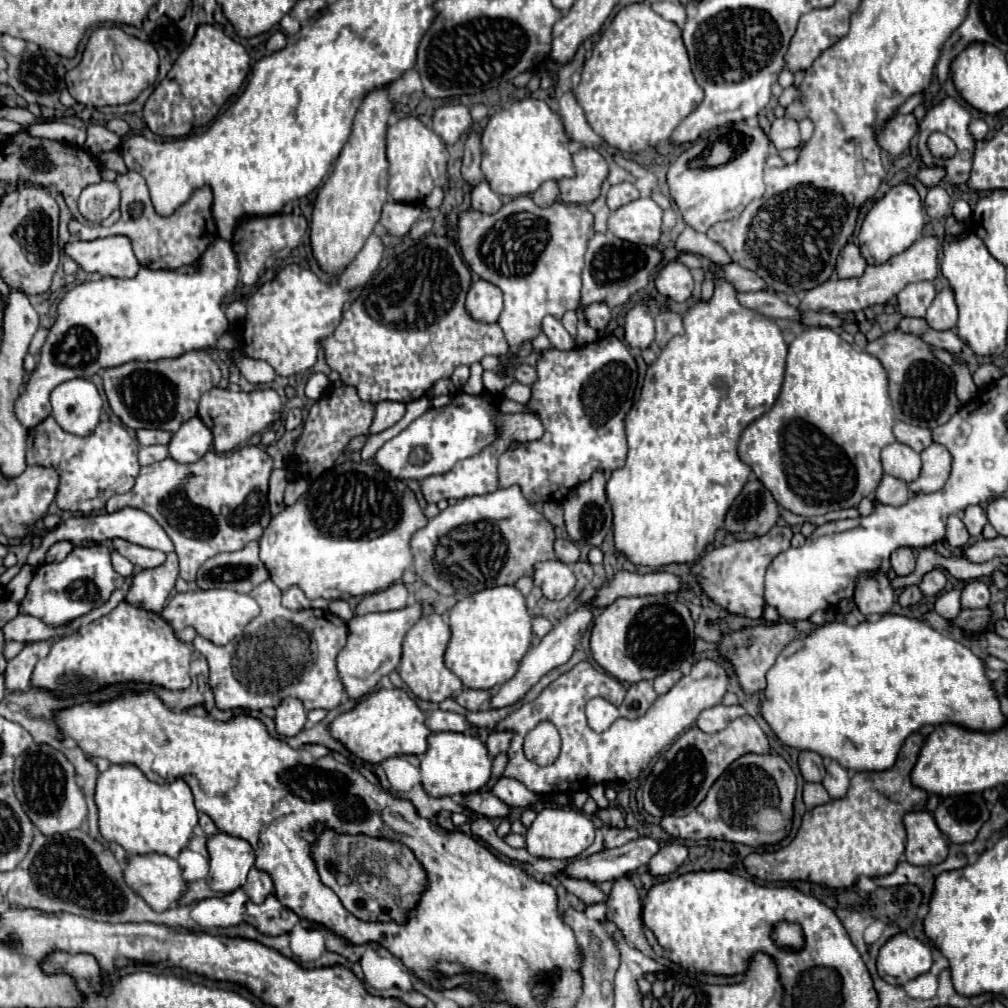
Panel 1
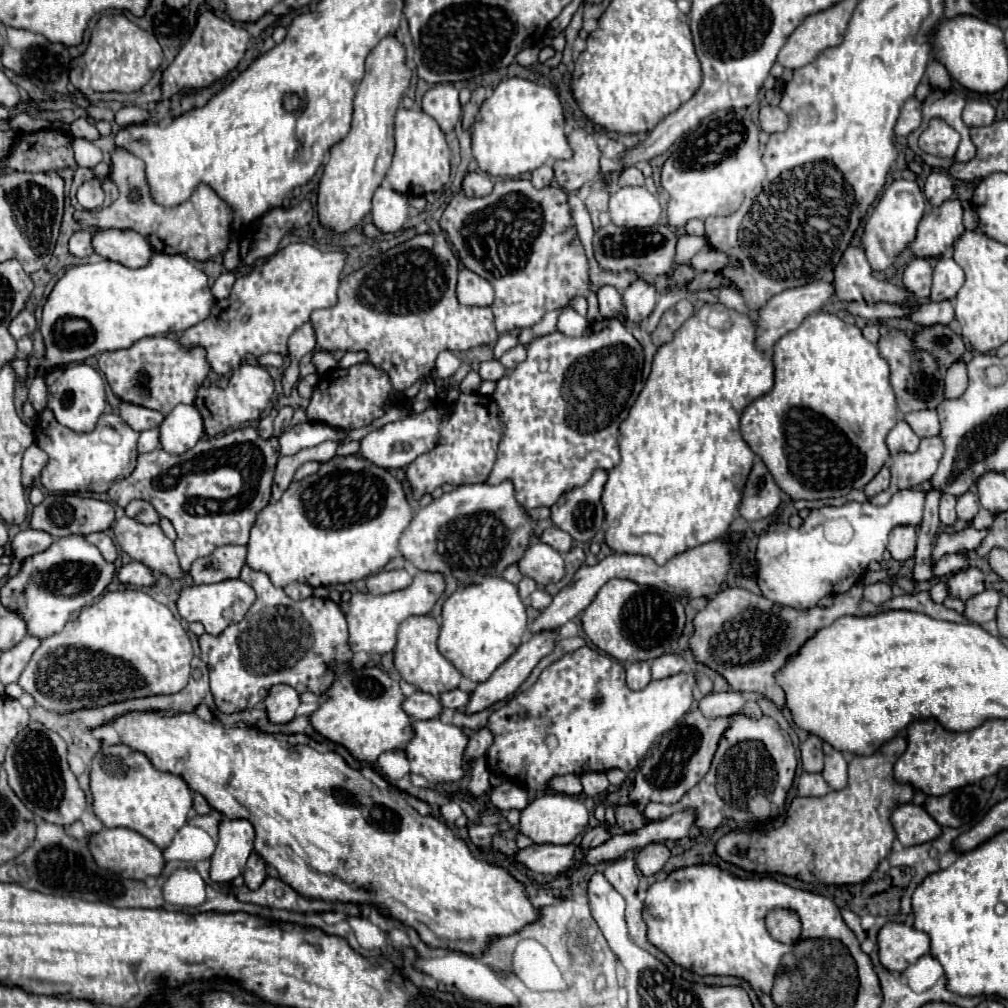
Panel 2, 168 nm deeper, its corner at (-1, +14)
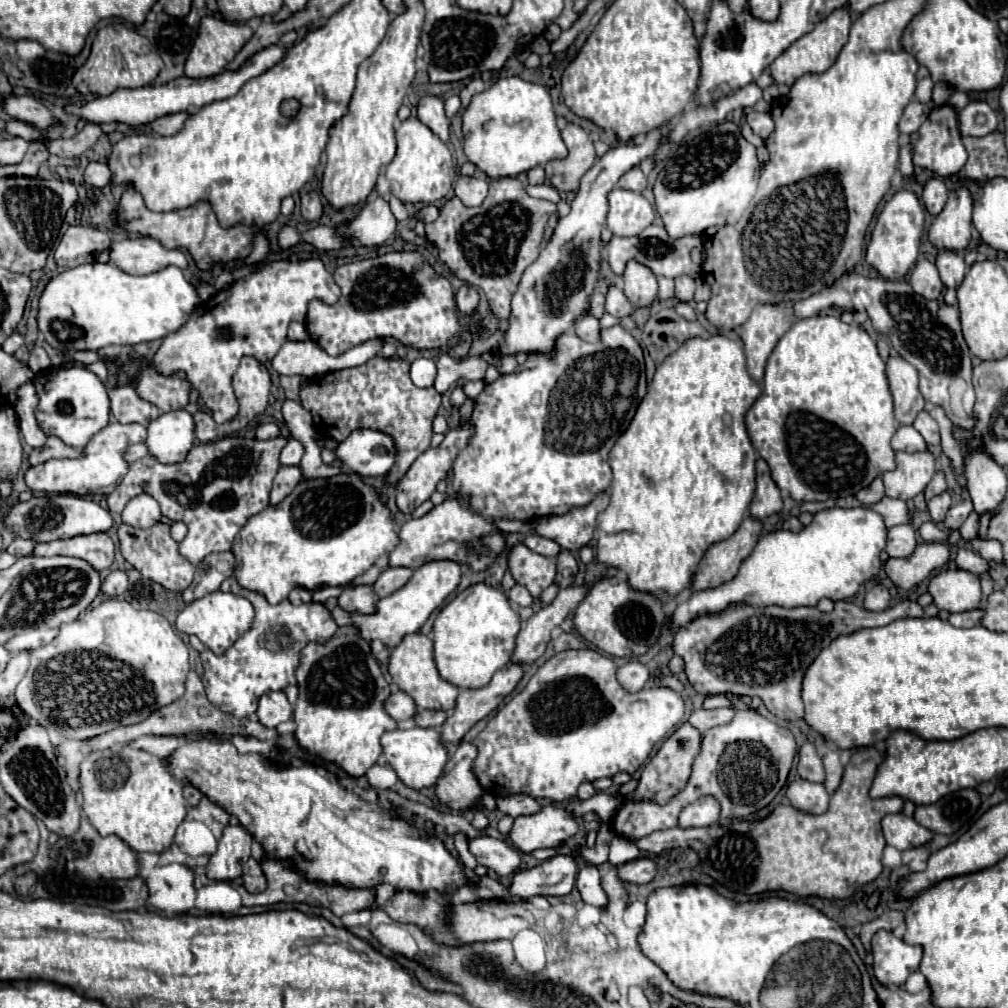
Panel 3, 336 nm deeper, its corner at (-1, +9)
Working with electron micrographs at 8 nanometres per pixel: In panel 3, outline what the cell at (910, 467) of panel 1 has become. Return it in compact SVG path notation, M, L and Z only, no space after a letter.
M904 425L904 427L898 427L898 431L894 433L892 449L906 451L906 453L918 453L918 451L926 451L926 441L912 425Z

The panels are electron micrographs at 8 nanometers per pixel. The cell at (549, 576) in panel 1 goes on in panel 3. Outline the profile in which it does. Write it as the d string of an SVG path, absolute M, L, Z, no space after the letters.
M516 543L508 551L508 569L518 585L524 585L532 597L540 597L540 593L554 583L556 563L554 559L542 557L530 551L526 545Z

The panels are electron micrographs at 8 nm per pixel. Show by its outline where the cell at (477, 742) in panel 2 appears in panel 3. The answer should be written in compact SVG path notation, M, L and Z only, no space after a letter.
M462 741L454 753L454 759L448 759L442 777L438 777L436 781L438 801L452 811L472 809L482 797L482 787L472 773L472 763L476 755L478 751L474 743Z

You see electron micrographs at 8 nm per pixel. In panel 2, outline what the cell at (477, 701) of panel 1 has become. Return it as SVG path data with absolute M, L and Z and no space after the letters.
M454 688L450 692L444 692L440 696L440 702L444 708L452 708L452 710L464 710L466 704L470 700L470 692L464 692L460 688Z

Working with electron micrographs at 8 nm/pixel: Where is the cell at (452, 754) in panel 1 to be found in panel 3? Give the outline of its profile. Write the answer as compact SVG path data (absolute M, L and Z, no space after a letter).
M412 727L412 729L394 729L382 735L380 739L382 745L382 755L386 757L386 763L396 771L398 779L412 787L412 789L424 789L436 783L438 775L442 773L442 767L448 761L446 747L440 743L440 733L438 729L422 729L422 727Z

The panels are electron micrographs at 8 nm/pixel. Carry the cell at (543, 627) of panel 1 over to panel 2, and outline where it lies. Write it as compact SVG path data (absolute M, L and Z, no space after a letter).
M534 590L532 592L532 596L530 596L530 606L534 608L534 610L538 610L538 612L542 612L542 610L546 610L548 606L550 606L550 602L552 602L552 596L548 596L544 590Z

